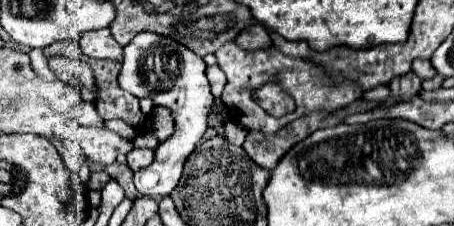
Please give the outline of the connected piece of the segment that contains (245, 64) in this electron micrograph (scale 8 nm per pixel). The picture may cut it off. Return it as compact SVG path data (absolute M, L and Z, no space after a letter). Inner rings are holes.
M226 43L222 49L216 51L216 59L218 65L224 69L226 73L226 87L222 93L222 101L230 113L230 117L238 119L244 127L248 127L248 131L260 131L260 133L276 133L278 129L282 129L286 123L304 117L304 113L312 113L312 111L336 111L342 109L346 105L350 105L352 101L362 97L362 89L356 85L348 85L342 83L340 87L332 87L330 77L312 61L306 59L296 59L296 57L288 57L282 55L278 49L268 47L268 51L252 51L246 53L244 49L240 49L236 43ZM278 79L278 85L282 87L282 91L292 97L296 101L296 111L284 117L274 117L270 113L266 113L256 101L254 101L254 93L260 91L266 83L272 83Z

